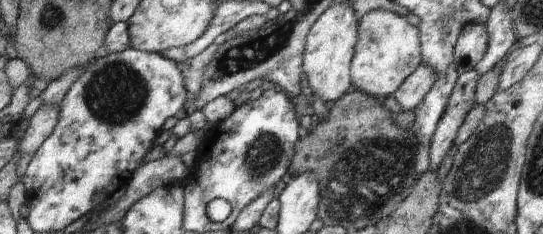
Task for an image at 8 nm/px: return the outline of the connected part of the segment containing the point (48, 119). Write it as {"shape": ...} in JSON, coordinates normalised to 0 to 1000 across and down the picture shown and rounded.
{"shape":[[[110,440],[72,457],[55,504],[52,543],[37,598],[33,671],[63,662],[81,598],[96,577],[107,526],[107,500],[110,500]]]}

